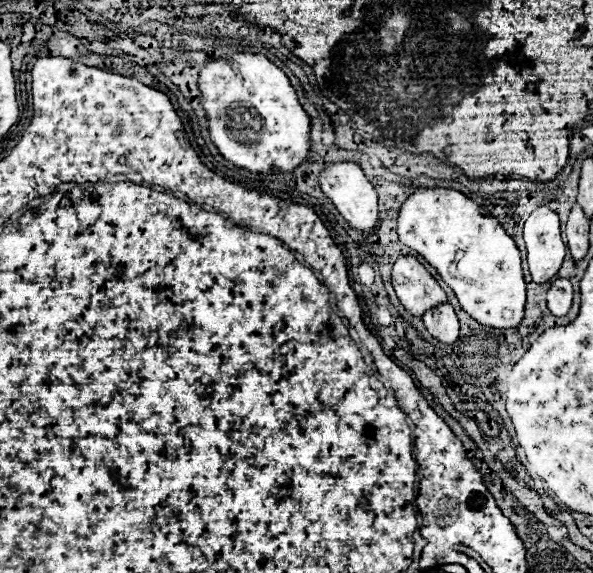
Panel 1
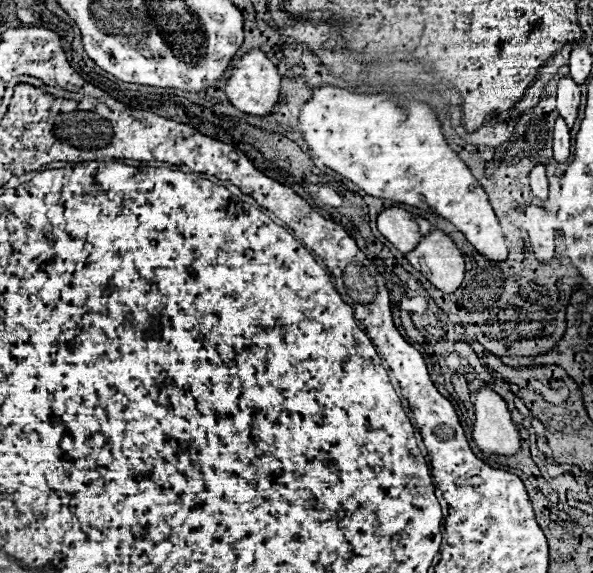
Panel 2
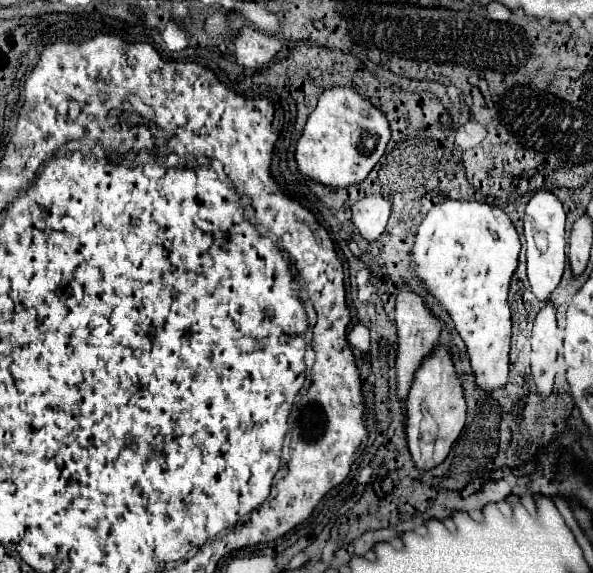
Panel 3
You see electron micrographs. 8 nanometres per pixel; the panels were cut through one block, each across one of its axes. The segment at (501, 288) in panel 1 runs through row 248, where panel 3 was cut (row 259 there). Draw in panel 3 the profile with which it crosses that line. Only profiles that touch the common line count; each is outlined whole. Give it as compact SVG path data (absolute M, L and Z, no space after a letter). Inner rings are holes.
M444 200L422 220L412 248L414 270L428 290L450 312L464 338L476 382L486 392L508 382L510 306L508 288L518 266L520 238L508 214L494 204L474 200Z

